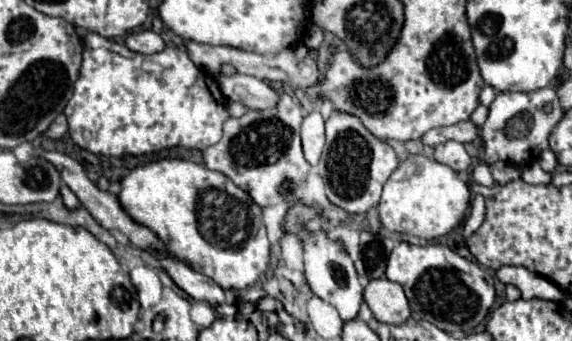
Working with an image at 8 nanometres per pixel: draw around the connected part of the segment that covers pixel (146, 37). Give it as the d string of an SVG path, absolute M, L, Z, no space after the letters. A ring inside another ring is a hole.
M148 29L148 31L136 31L136 33L128 35L126 37L126 47L134 53L154 55L154 53L160 53L164 49L164 41L158 33Z

